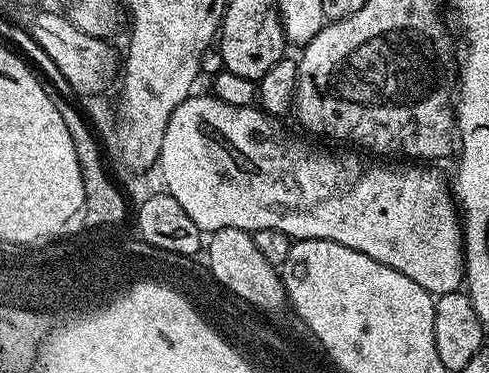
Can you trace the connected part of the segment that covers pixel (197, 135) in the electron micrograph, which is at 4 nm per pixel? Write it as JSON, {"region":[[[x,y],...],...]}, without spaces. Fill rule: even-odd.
{"region":[[[194,93],[175,112],[171,112],[171,120],[167,120],[167,132],[163,136],[163,148],[159,171],[165,177],[167,190],[173,194],[180,207],[190,216],[202,232],[212,232],[223,228],[239,228],[254,232],[259,229],[275,229],[285,233],[289,239],[322,238],[343,244],[347,248],[355,248],[355,252],[363,252],[371,256],[371,260],[379,260],[379,264],[387,264],[387,268],[395,268],[395,272],[403,272],[403,276],[411,276],[419,288],[428,294],[440,296],[442,294],[456,294],[462,289],[465,281],[465,243],[463,241],[463,223],[450,187],[433,170],[424,170],[421,164],[405,164],[409,166],[384,166],[384,161],[368,162],[365,158],[356,158],[353,154],[324,154],[305,142],[297,142],[289,154],[289,138],[280,126],[278,119],[272,114],[265,113],[256,105],[236,106],[223,104],[223,100],[214,98],[212,93]]]}

